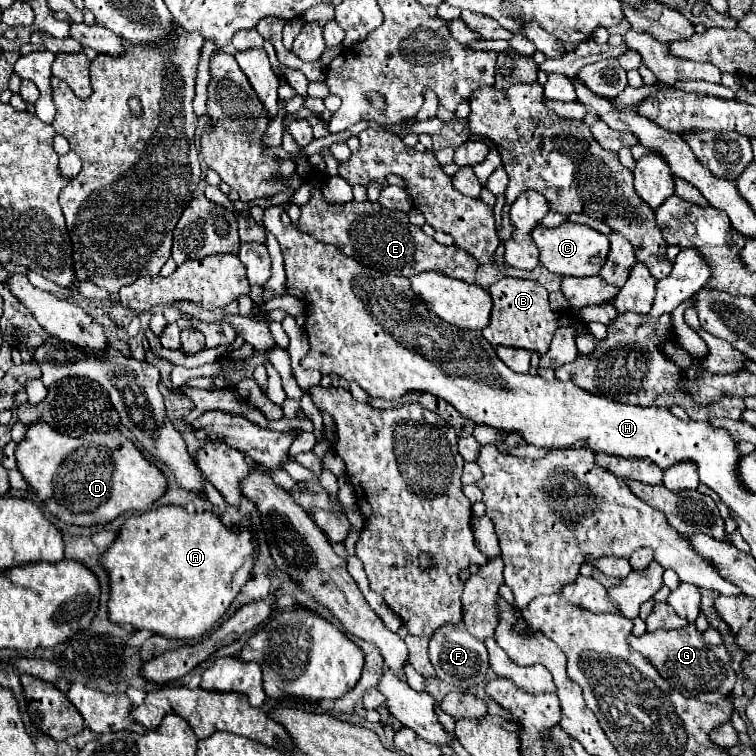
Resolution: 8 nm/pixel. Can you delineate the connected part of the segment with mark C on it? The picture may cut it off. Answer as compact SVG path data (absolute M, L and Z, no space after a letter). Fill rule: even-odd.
M562 223L554 229L548 229L544 225L538 225L532 231L532 237L536 241L536 245L540 247L540 263L554 275L560 277L590 277L590 275L598 275L602 265L606 263L606 255L610 249L610 241L606 235L596 233L594 229L580 225L580 223Z

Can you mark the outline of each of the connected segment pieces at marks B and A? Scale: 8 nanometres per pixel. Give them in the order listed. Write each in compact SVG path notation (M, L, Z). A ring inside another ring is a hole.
M502 277L488 291L492 295L494 307L492 307L490 325L482 331L482 335L488 339L488 343L492 343L492 347L504 345L504 347L526 349L526 351L534 351L542 357L548 351L552 333L556 329L574 325L576 327L576 337L582 335L582 333L588 333L588 327L582 321L578 321L570 309L552 311L550 305L548 305L548 291L542 285L538 285L536 281Z
M174 505L134 513L120 525L118 537L100 557L100 565L110 579L108 617L112 623L130 625L136 631L146 629L168 639L200 637L226 613L240 587L250 579L252 565L256 561L254 553L256 547L248 523L228 531L210 511L188 513Z

